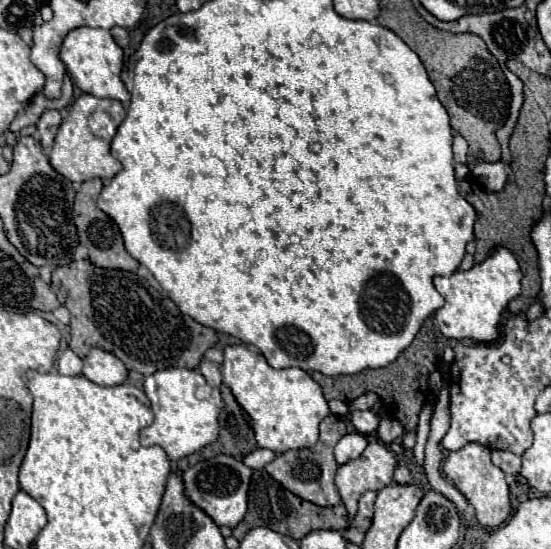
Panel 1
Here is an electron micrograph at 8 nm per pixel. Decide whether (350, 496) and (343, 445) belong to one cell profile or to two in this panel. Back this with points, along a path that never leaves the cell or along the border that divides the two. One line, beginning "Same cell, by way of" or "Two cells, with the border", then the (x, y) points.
Two cells, with the border (339, 465), (360, 457), (368, 446), (370, 437)

